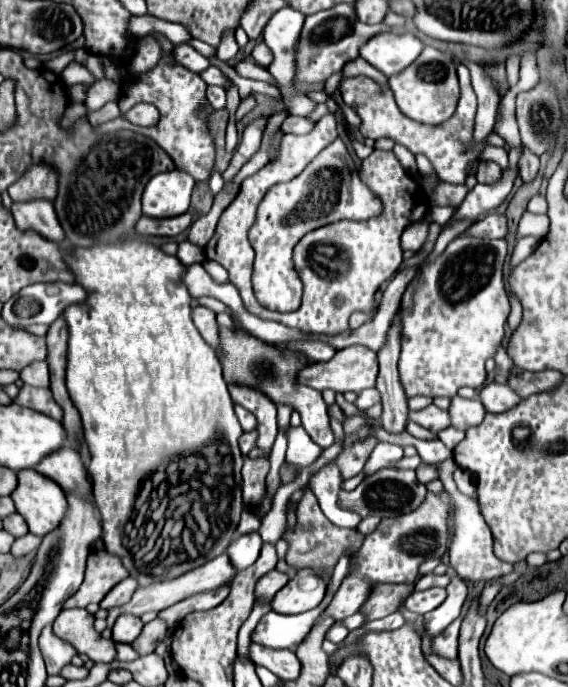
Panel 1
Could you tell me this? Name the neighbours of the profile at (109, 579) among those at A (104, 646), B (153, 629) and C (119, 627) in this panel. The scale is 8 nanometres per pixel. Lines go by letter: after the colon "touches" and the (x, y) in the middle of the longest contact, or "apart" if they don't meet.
A: touches (73, 608)
B: apart
C: apart

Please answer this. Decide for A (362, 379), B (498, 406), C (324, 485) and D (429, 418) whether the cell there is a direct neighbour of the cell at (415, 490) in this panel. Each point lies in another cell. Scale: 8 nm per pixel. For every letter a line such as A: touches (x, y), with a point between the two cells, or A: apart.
A: apart
B: apart
C: touches (346, 508)
D: apart

